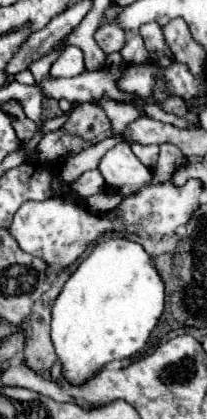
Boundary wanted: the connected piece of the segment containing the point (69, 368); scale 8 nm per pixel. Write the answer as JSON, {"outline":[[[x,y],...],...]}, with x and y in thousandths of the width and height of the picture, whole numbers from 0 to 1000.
{"outline":[[[614,568],[469,582],[314,673],[256,726],[246,816],[324,916],[401,921],[507,869],[681,840],[787,749],[787,711],[778,659],[681,582]]]}

